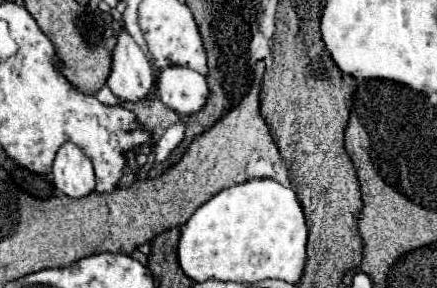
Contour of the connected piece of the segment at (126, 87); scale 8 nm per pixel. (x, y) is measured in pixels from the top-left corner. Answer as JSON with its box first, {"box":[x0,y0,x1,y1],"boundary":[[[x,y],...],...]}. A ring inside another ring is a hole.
{"box":[107,31,153,103],"boundary":[[[121,31],[113,49],[113,63],[111,73],[107,77],[107,85],[121,101],[137,103],[145,99],[151,89],[151,83],[153,71],[149,59],[133,41],[133,37],[127,31]]]}

